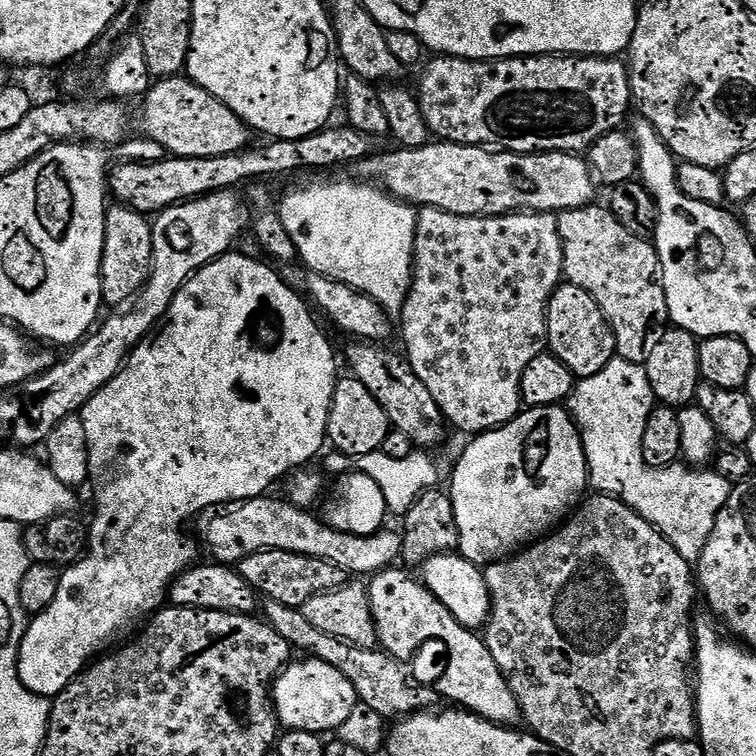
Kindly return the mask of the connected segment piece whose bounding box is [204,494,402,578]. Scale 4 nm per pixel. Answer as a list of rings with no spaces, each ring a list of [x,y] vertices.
[[[265,494],[263,496],[256,496],[253,500],[242,500],[239,501],[235,506],[229,507],[227,510],[221,511],[219,514],[221,516],[216,516],[208,525],[204,528],[204,540],[208,543],[208,548],[212,551],[211,559],[213,561],[226,564],[229,566],[239,565],[240,561],[246,559],[250,554],[255,552],[261,552],[262,550],[290,550],[294,554],[306,554],[307,556],[313,556],[314,558],[322,558],[323,560],[329,560],[337,564],[341,570],[346,574],[352,574],[352,572],[357,572],[360,576],[365,576],[365,578],[371,577],[373,574],[378,572],[383,572],[385,568],[391,568],[401,559],[402,556],[402,536],[399,531],[388,532],[389,530],[381,530],[375,532],[374,534],[366,534],[365,536],[359,536],[358,534],[346,534],[342,530],[334,530],[330,525],[325,524],[323,519],[319,515],[311,516],[313,513],[307,508],[299,508],[293,504],[289,504],[287,499],[280,498],[280,500],[271,500],[271,495]]]

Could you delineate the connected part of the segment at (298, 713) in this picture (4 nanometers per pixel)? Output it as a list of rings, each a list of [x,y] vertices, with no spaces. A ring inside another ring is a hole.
[[[297,659],[289,663],[272,685],[272,701],[276,703],[277,721],[288,730],[335,733],[342,722],[346,722],[350,710],[354,710],[358,702],[354,686],[350,686],[345,675],[338,674],[334,666],[326,666],[326,662],[321,660],[300,659],[304,660]]]

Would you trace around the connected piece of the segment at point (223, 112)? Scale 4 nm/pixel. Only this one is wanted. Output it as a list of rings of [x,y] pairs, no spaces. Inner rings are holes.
[[[181,74],[157,79],[144,93],[142,103],[144,105],[140,108],[140,128],[144,131],[145,138],[153,140],[158,147],[165,148],[168,151],[165,153],[172,156],[218,158],[226,154],[242,152],[249,147],[250,129],[244,120],[238,118],[238,114],[234,114],[234,110],[230,110],[230,106],[218,102],[218,98],[214,98],[214,94],[202,90],[202,86],[198,86],[195,82],[189,80],[187,75]]]

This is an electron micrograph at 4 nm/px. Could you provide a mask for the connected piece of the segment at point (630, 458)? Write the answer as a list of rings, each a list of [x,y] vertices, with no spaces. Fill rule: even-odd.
[[[612,359],[598,374],[583,377],[572,390],[566,401],[566,407],[572,414],[572,421],[580,432],[580,441],[588,463],[588,482],[597,493],[605,496],[617,496],[626,506],[630,506],[646,522],[650,522],[689,562],[699,561],[710,534],[714,534],[714,522],[726,506],[733,490],[733,484],[722,478],[714,470],[705,470],[700,466],[689,466],[684,462],[671,464],[668,468],[655,468],[642,458],[642,434],[646,422],[654,407],[654,397],[650,378],[642,364],[629,360]]]

